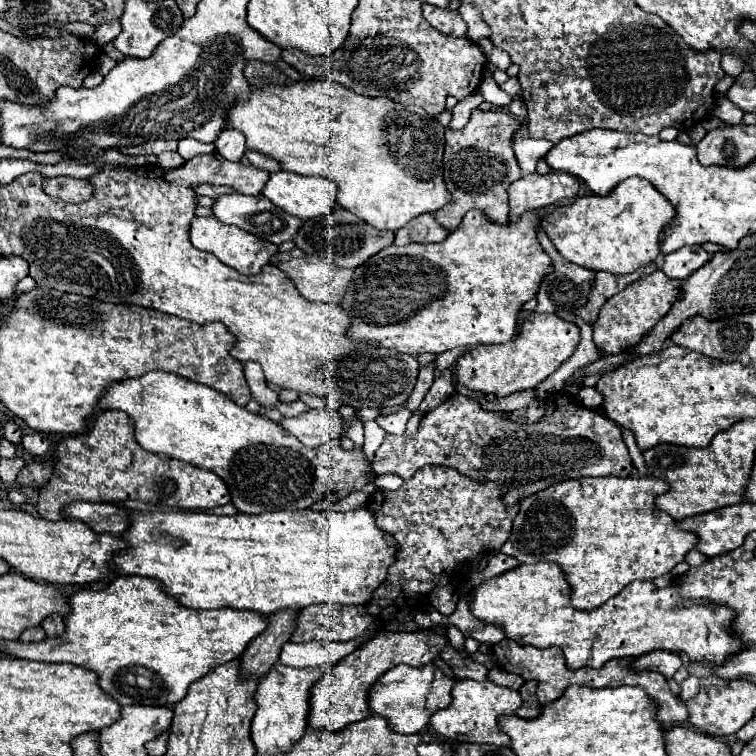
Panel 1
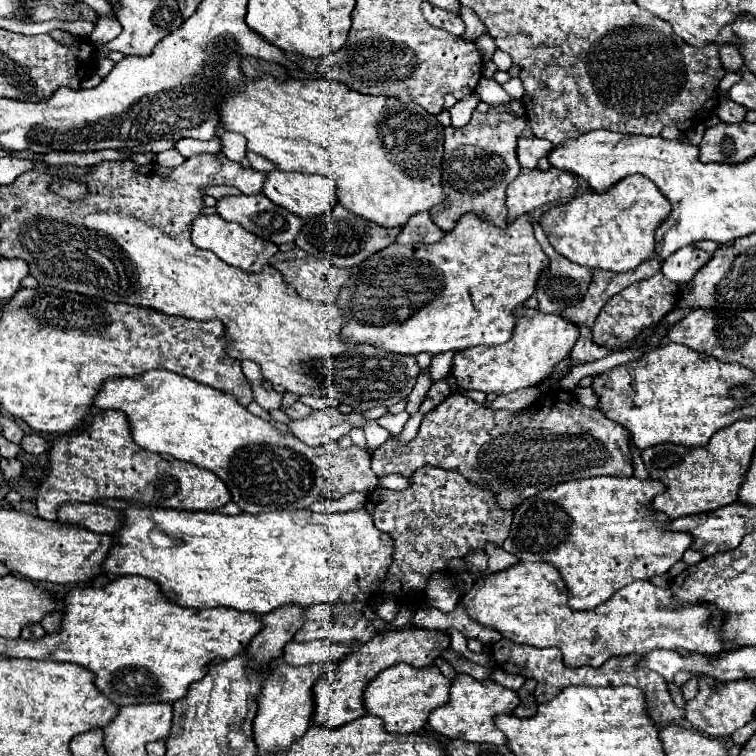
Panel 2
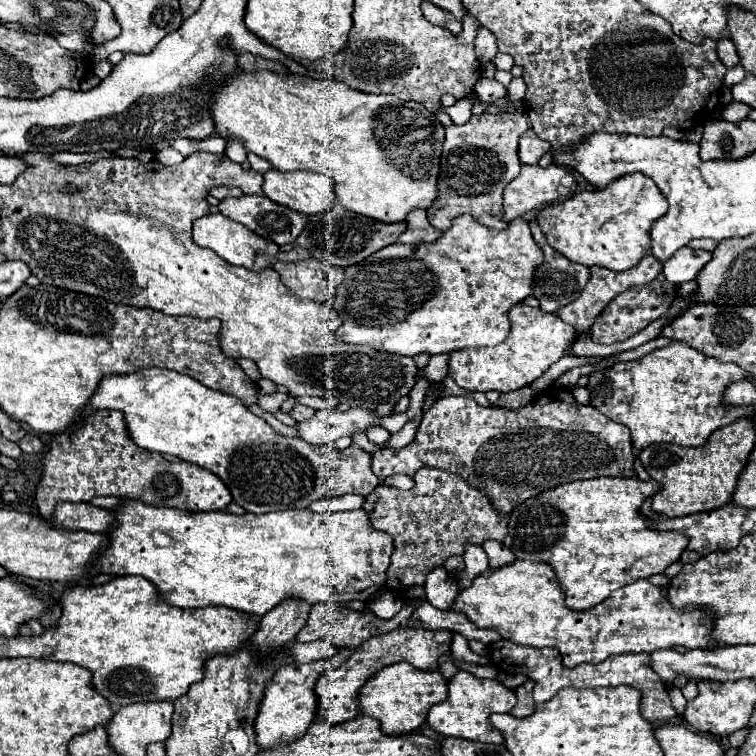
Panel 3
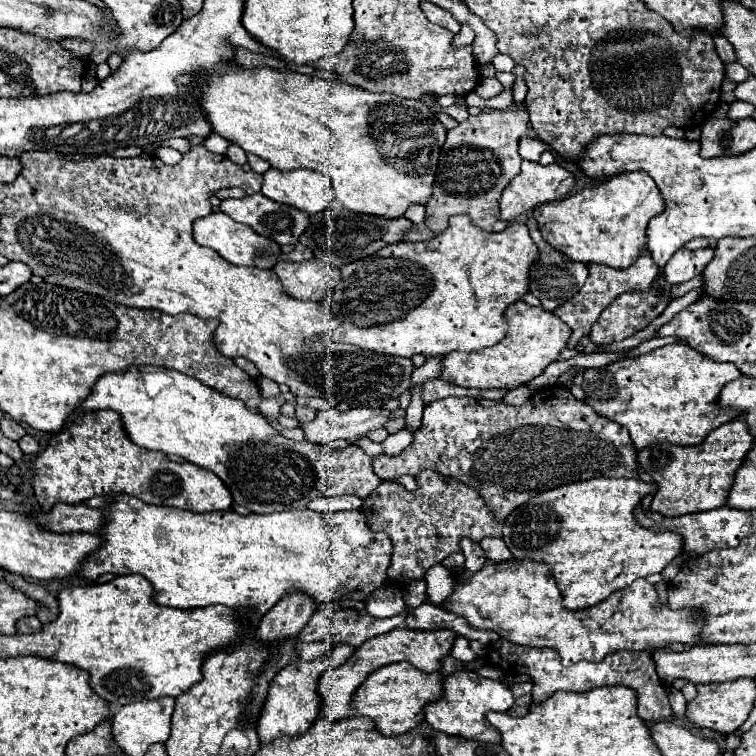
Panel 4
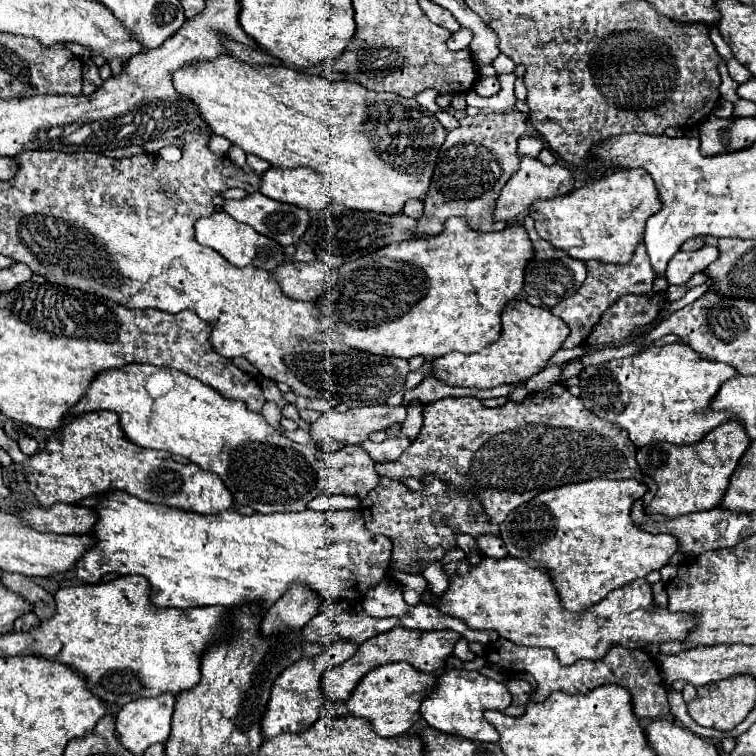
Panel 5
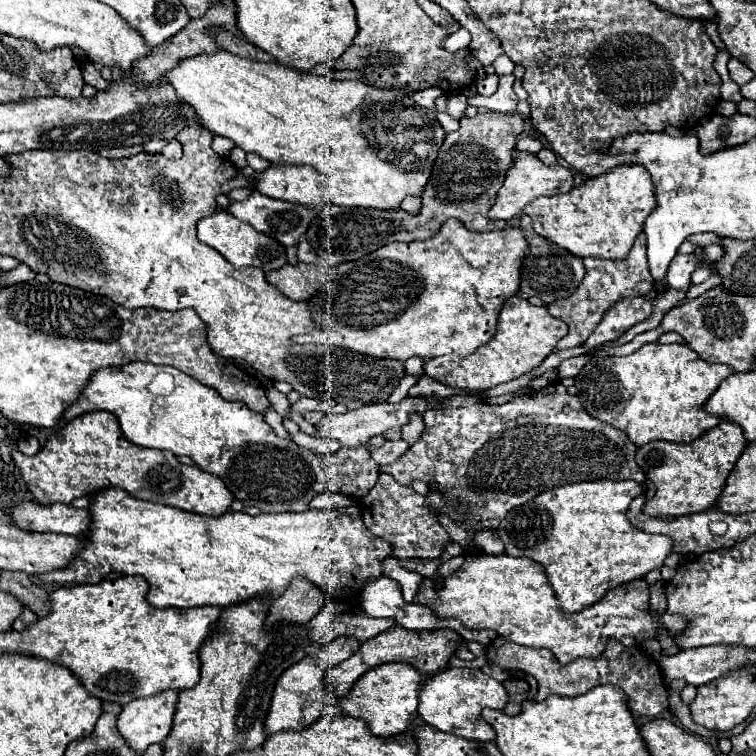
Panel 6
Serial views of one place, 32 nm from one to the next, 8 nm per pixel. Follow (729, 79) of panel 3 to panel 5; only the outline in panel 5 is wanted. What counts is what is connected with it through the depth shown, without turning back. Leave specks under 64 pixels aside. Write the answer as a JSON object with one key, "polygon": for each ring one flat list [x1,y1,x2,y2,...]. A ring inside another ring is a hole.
{"polygon":[[732,58,732,60,728,60,728,72,730,72,730,78,732,78,734,82,738,82,738,84,742,84,742,82,746,82,748,78,752,78,752,72,750,72,748,68,744,68,744,66,740,66,736,58]]}

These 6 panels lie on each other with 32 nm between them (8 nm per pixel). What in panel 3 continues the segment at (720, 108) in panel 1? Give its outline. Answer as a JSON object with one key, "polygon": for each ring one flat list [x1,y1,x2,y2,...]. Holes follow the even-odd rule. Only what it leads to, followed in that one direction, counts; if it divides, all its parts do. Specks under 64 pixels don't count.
{"polygon":[[730,102,730,104,726,104,726,108,722,110,722,118,724,120,728,120,728,122,740,122,740,120,744,120,748,114,752,112,752,106,748,106,748,104,740,104,740,102]]}

